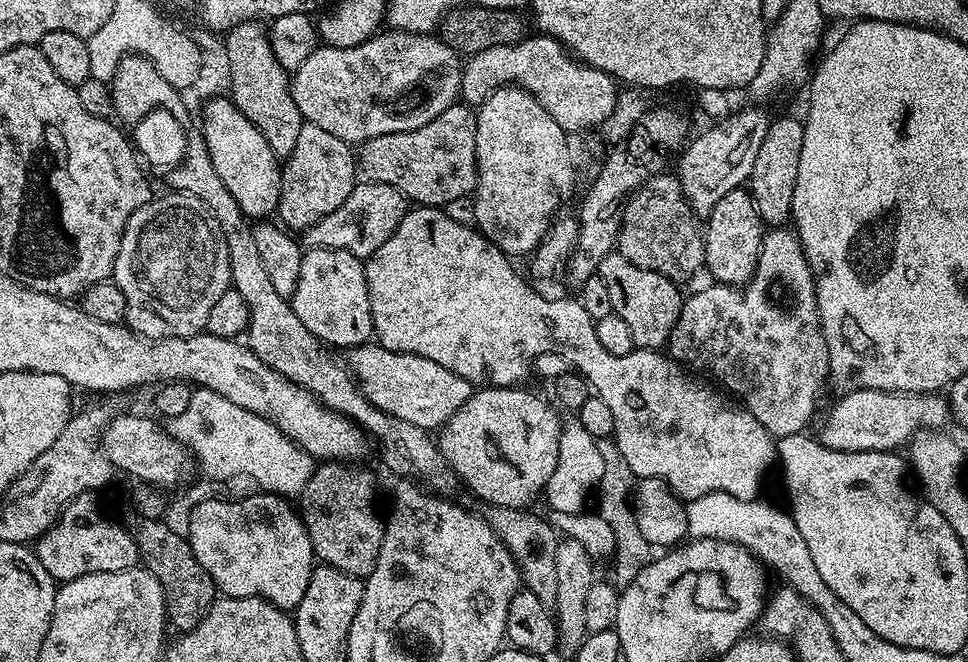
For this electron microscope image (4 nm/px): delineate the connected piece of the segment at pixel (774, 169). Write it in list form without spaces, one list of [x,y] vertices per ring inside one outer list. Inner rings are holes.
[[[784,116],[781,120],[773,119],[766,130],[766,138],[762,138],[762,146],[758,146],[758,158],[754,158],[754,170],[746,181],[746,187],[752,193],[754,206],[761,220],[768,226],[784,226],[792,219],[792,203],[794,202],[794,186],[798,182],[798,158],[802,158],[802,138],[804,125],[799,119]]]

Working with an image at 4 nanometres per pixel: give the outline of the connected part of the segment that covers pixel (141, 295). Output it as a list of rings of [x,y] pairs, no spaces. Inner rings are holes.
[[[169,191],[168,196],[149,199],[147,204],[134,210],[124,227],[118,258],[112,267],[114,282],[126,298],[124,320],[132,331],[145,337],[198,336],[208,327],[210,309],[232,282],[230,254],[226,238],[216,224],[215,215],[198,198],[184,192]]]

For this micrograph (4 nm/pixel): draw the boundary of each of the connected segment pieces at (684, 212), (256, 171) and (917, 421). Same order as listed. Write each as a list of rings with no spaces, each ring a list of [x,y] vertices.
[[[652,174],[624,205],[618,250],[634,266],[654,270],[677,282],[688,280],[704,268],[704,238],[701,225],[684,196],[675,175]]]
[[[223,95],[203,101],[204,124],[202,131],[206,150],[210,150],[210,162],[218,170],[218,178],[238,202],[238,206],[249,218],[268,218],[280,207],[281,161],[270,150],[270,142],[262,138],[258,126],[238,110],[231,99]]]
[[[861,387],[845,392],[818,433],[820,443],[830,450],[890,452],[925,430],[943,429],[950,420],[947,399],[935,392],[883,392]]]

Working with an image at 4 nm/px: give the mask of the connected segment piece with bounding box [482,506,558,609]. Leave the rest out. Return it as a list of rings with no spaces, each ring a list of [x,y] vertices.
[[[485,507],[482,515],[488,525],[496,532],[496,536],[508,548],[508,553],[516,559],[520,568],[520,579],[527,591],[538,597],[542,606],[555,609],[558,598],[558,581],[554,567],[554,550],[558,543],[558,535],[540,516],[535,516],[532,510],[523,508]]]

